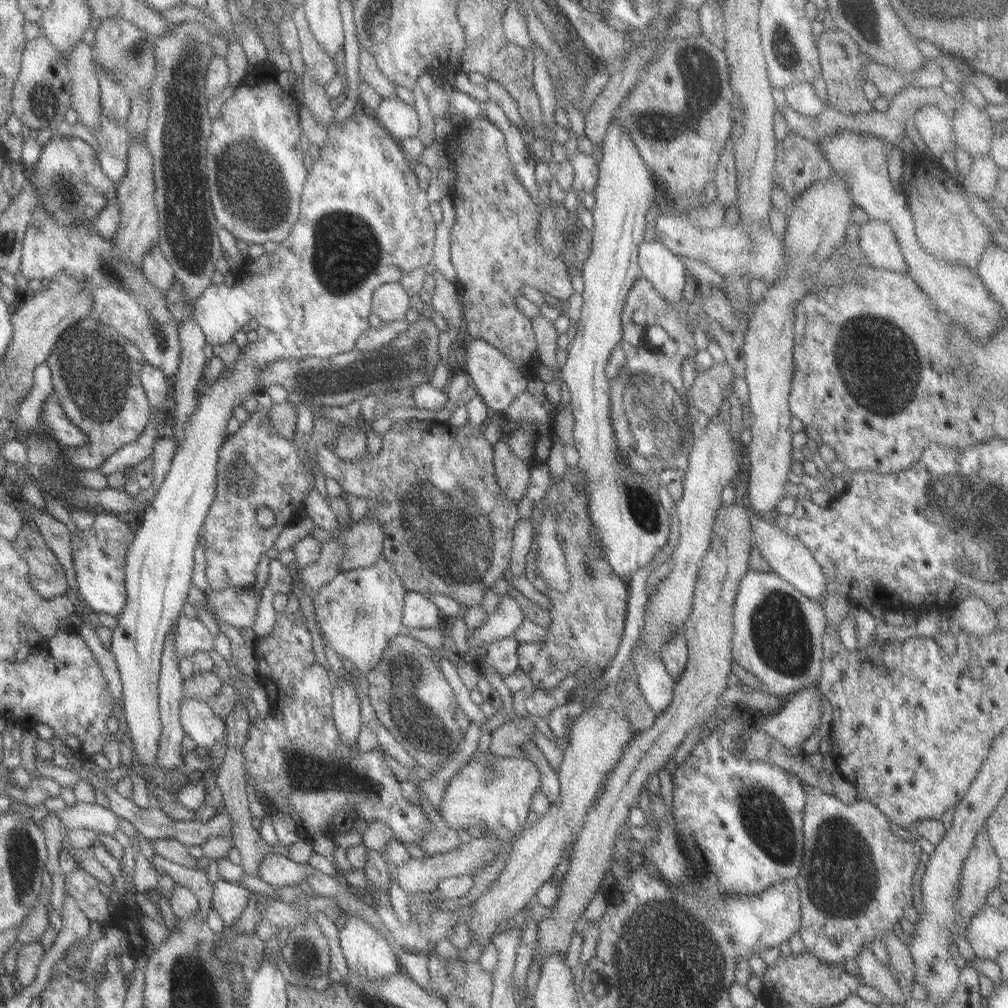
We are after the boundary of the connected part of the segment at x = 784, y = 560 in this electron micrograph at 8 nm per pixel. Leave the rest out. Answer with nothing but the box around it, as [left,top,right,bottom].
[753,517,826,601]

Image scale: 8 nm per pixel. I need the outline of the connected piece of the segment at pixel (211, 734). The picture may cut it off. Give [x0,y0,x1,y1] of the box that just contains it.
[179,699,225,750]

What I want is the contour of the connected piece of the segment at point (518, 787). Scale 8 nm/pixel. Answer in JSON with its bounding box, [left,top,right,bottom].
[439,750,540,844]

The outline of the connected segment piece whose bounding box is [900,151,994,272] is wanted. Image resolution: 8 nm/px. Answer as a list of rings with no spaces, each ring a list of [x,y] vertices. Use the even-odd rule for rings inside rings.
[[[919,151],[904,156],[900,186],[905,196],[907,196],[918,244],[936,260],[943,260],[943,262],[952,264],[952,266],[959,264],[975,272],[984,251],[994,239],[992,230],[987,227],[987,221],[983,222],[976,216],[972,206],[965,198],[964,192],[960,190],[962,186],[958,182],[954,182],[953,178],[941,167],[938,160],[921,154]]]

